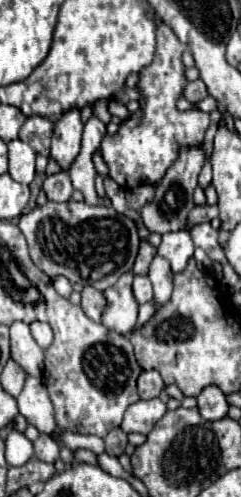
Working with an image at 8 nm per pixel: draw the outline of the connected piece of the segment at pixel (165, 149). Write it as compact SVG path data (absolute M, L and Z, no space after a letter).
M159 26L157 32L157 52L155 60L143 68L139 80L139 92L143 94L141 110L131 114L129 120L121 122L117 134L107 134L99 146L99 152L109 166L109 176L125 190L131 190L139 184L155 184L163 178L163 172L177 156L179 144L201 144L205 130L209 128L209 114L199 110L179 112L175 108L177 98L185 86L185 68L181 64L181 54L187 50L185 44L179 44L177 36L167 28Z

